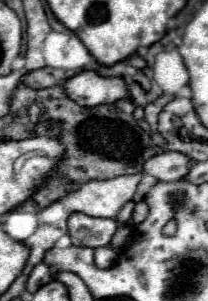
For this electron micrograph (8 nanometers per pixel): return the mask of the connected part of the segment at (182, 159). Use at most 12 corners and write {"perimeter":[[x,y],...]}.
{"perimeter":[[162,152],[144,164],[144,172],[162,182],[188,174],[186,154]]}

